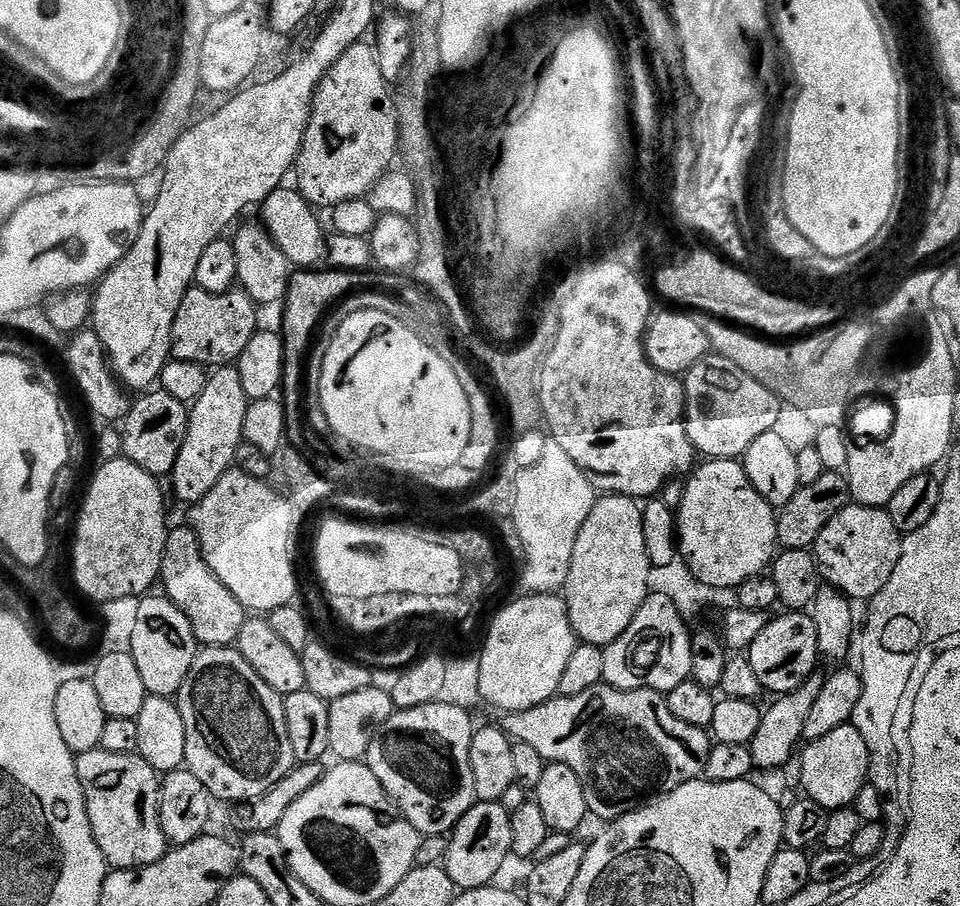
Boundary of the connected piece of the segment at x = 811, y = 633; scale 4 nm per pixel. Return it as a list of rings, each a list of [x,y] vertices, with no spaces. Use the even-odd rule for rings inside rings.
[[[788,610],[780,616],[769,619],[762,634],[746,649],[748,661],[754,666],[754,672],[769,693],[783,694],[798,690],[817,671],[816,659],[821,659],[818,630],[813,617],[804,610]]]

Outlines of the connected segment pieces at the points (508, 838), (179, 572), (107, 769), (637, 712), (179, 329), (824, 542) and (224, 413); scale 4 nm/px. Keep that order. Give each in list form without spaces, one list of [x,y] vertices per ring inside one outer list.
[[[495,800],[478,802],[456,823],[448,836],[446,867],[457,889],[482,888],[493,883],[512,851],[512,812]]]
[[[173,527],[169,531],[166,568],[167,571],[172,571],[174,579],[184,583],[185,594],[196,603],[194,616],[198,621],[198,628],[203,639],[205,641],[208,639],[207,643],[212,646],[235,645],[242,634],[246,609],[239,598],[216,577],[216,571],[204,559],[204,552],[200,549],[200,539],[196,536],[195,528]]]
[[[98,747],[77,755],[76,769],[80,784],[84,787],[84,796],[88,800],[88,813],[96,841],[107,857],[109,865],[116,868],[145,868],[147,864],[158,862],[169,852],[170,845],[160,825],[162,776],[149,760],[140,754],[118,754]]]
[[[608,682],[582,690],[582,694],[557,694],[524,712],[507,713],[503,719],[502,727],[513,741],[534,746],[546,762],[570,766],[584,777],[595,799],[597,796],[608,808],[620,808],[616,810],[631,809],[649,798],[659,798],[686,782],[703,777],[704,764],[714,747],[705,729],[682,722],[682,718],[672,713],[665,693],[652,688],[611,688]]]
[[[199,286],[189,288],[174,318],[172,356],[177,360],[191,360],[202,366],[239,361],[250,338],[258,331],[256,311],[257,303],[244,290],[211,292]]]
[[[852,502],[822,530],[814,545],[814,555],[827,583],[838,588],[853,601],[871,601],[890,582],[904,549],[900,528],[883,508],[871,508]]]
[[[220,366],[217,367],[208,377],[208,384],[202,390],[202,394],[191,405],[190,421],[188,423],[188,434],[186,442],[182,448],[182,454],[178,456],[178,462],[170,474],[170,481],[176,487],[176,496],[180,500],[185,500],[188,506],[199,504],[210,490],[214,490],[216,483],[225,476],[233,467],[236,451],[241,444],[245,443],[244,423],[248,414],[250,397],[242,384],[239,367]]]

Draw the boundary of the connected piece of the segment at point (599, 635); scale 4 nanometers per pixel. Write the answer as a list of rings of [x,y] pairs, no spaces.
[[[601,495],[578,534],[568,581],[562,589],[577,637],[585,644],[615,645],[649,596],[652,571],[641,505],[630,496]]]

